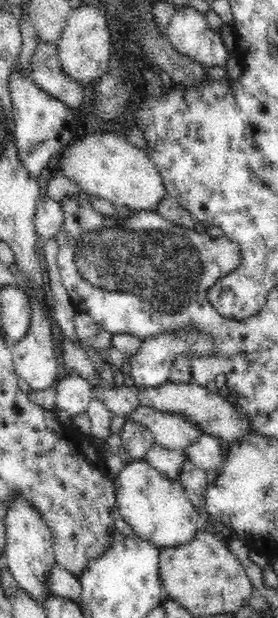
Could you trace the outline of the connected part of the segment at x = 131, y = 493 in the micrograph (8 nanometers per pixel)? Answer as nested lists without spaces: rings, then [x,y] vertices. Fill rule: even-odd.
[[[143,459],[126,463],[114,478],[115,497],[120,516],[130,524],[134,534],[158,549],[177,547],[190,542],[202,530],[202,516],[186,496],[180,481],[162,475]]]

